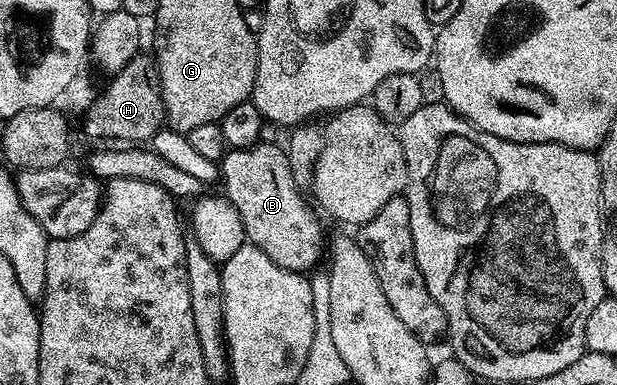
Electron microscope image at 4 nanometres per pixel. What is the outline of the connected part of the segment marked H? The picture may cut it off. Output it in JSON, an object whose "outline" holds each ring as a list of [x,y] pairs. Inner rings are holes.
{"outline":[[[137,56],[124,65],[121,71],[111,77],[108,88],[89,106],[82,126],[85,134],[100,142],[119,142],[122,144],[140,144],[151,141],[165,121],[164,99],[158,85],[159,72],[155,63],[148,57]]]}

